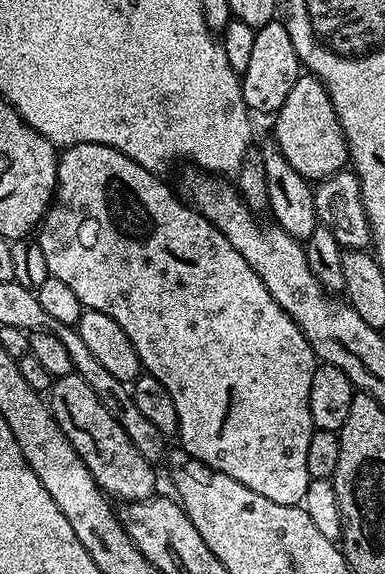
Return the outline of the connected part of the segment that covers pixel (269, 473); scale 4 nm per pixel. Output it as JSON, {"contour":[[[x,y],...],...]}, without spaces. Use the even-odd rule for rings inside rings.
{"contour":[[[107,144],[64,147],[57,160],[57,193],[36,235],[37,242],[43,248],[43,256],[47,259],[49,277],[68,284],[75,291],[75,296],[79,296],[85,310],[98,310],[111,316],[111,320],[115,320],[115,324],[127,332],[127,340],[131,340],[142,367],[155,375],[163,388],[171,392],[171,400],[175,400],[175,412],[179,416],[177,434],[181,438],[180,449],[207,464],[212,470],[231,476],[231,480],[239,480],[239,484],[251,488],[251,492],[259,492],[259,496],[275,500],[275,504],[302,505],[310,480],[307,472],[307,444],[311,444],[315,429],[309,407],[311,376],[318,368],[319,359],[311,344],[307,344],[295,320],[291,320],[291,316],[279,308],[271,292],[267,292],[267,284],[263,284],[255,268],[251,268],[251,264],[247,264],[247,260],[243,260],[243,256],[231,248],[231,240],[227,240],[227,236],[223,236],[223,232],[219,232],[219,228],[215,228],[215,224],[207,221],[188,201],[180,202],[173,195],[172,188],[157,178],[160,177],[154,171],[135,164],[135,160]]]}

